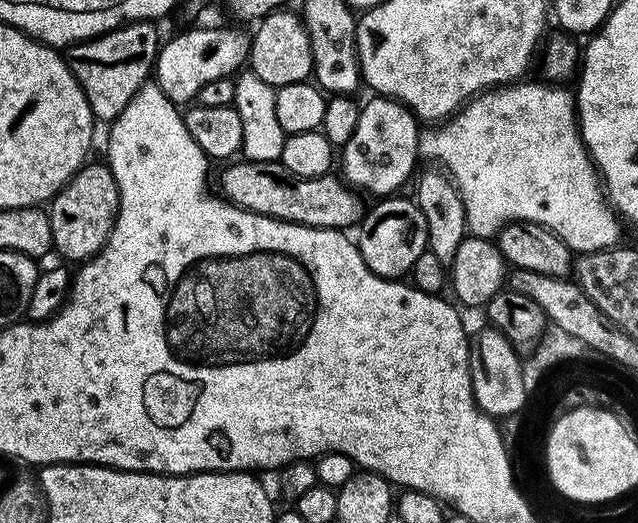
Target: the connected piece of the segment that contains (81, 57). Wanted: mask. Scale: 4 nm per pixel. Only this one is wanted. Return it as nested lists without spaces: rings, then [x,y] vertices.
[[[128,21],[96,39],[74,43],[67,48],[68,67],[86,93],[93,120],[115,121],[140,92],[141,85],[149,82],[156,66],[156,55],[162,46],[156,27],[152,21]]]

